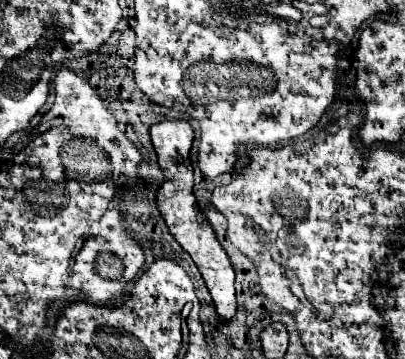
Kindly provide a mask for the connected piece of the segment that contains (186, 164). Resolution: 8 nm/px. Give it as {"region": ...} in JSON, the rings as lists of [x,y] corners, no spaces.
{"region":[[[163,121],[151,127],[151,143],[157,153],[159,167],[163,171],[163,183],[157,189],[157,209],[161,217],[167,223],[169,233],[175,237],[175,241],[191,255],[195,261],[209,293],[213,299],[213,305],[217,309],[217,315],[221,321],[231,321],[235,311],[237,311],[237,299],[235,299],[235,289],[233,289],[233,279],[235,271],[229,263],[227,253],[219,245],[215,231],[207,223],[205,215],[199,211],[193,195],[193,167],[189,161],[191,145],[193,145],[193,129],[189,121]]]}

